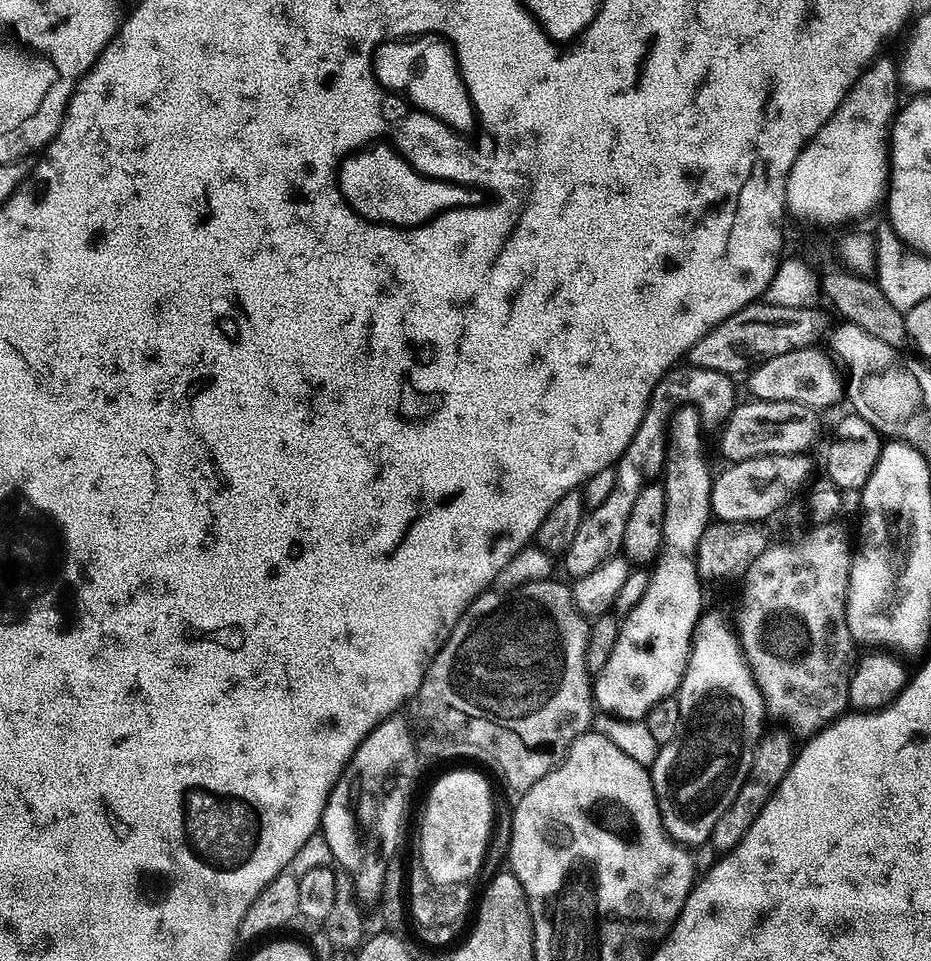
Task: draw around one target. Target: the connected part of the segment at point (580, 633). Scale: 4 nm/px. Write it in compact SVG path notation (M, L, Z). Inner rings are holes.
M556 578L534 580L529 583L531 585L529 595L548 596L548 600L544 600L544 602L552 606L554 616L556 616L558 624L562 626L564 644L566 644L568 656L570 656L568 674L564 678L562 690L552 698L550 706L546 706L542 712L538 712L536 716L532 716L530 720L548 722L546 724L546 730L566 730L564 726L582 726L582 730L578 730L578 734L576 730L572 730L572 736L570 738L577 740L582 733L589 731L589 728L586 727L586 722L592 722L594 715L594 680L588 671L588 652L582 652L582 650L588 650L590 622L582 622L582 618L578 618L578 614L574 614L574 610L572 610L573 606L570 606L572 589L567 583L559 584ZM552 596L556 596L556 604L552 604ZM556 726L560 726L560 728L556 728Z

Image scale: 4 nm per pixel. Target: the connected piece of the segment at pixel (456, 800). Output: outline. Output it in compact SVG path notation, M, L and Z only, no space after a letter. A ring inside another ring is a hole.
M460 766L457 772L448 772L436 780L436 785L428 792L428 801L424 804L424 821L420 824L420 852L418 858L430 874L430 878L439 884L466 884L475 881L480 867L484 864L484 851L488 848L488 835L492 832L492 788L485 773L471 772L471 767Z

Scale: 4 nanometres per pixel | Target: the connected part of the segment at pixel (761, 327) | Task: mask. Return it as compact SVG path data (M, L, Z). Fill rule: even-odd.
M757 302L738 310L718 326L714 326L687 354L686 360L693 368L718 370L735 377L736 372L747 373L757 362L774 358L778 354L807 348L816 336L816 316L811 307L787 308L771 302Z

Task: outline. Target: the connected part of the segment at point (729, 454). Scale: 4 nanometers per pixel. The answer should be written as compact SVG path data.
M749 399L749 404L737 403L736 408L724 421L720 432L720 452L725 461L749 460L755 456L774 454L807 453L816 438L817 413L799 404L796 400L757 400Z

